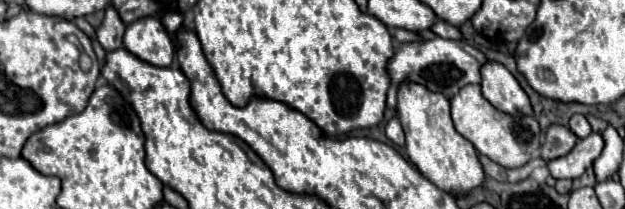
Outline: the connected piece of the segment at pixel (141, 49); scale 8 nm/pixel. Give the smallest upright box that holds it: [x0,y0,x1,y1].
[124,17,174,67]

